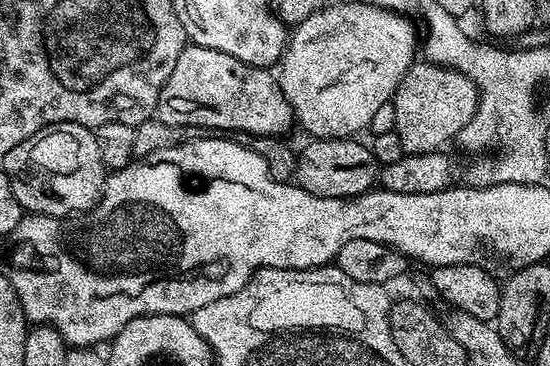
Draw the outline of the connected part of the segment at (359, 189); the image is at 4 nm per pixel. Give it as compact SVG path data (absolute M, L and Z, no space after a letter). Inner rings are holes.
M327 137L313 139L297 153L296 184L303 191L320 197L358 197L368 193L379 181L379 166L372 148L361 139Z

